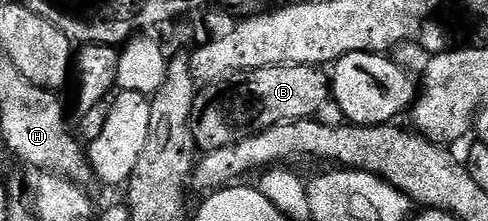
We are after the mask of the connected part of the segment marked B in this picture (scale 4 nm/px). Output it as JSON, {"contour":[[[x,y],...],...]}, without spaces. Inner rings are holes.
{"contour":[[[268,66],[258,70],[230,73],[224,80],[210,85],[204,91],[195,114],[193,138],[197,141],[198,151],[201,152],[227,148],[280,122],[301,121],[304,118],[316,119],[321,114],[320,110],[325,105],[330,105],[330,102],[331,78],[319,66]]]}

